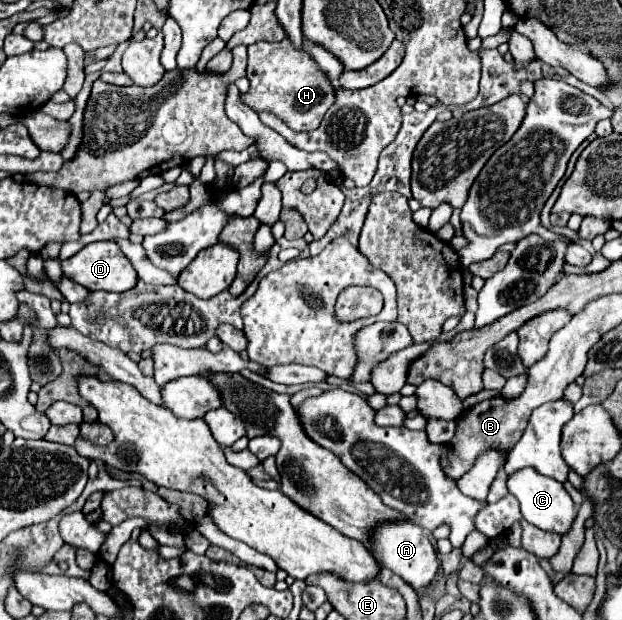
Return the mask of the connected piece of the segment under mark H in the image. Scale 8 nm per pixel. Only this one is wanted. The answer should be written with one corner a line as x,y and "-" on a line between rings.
287,38
281,42
273,42
273,44
255,42
253,46
249,46
247,48
247,78
251,82
251,88
247,94
241,94
241,100
255,112
273,112
295,132
315,130
335,100
335,92
327,76
317,68
317,64
309,58
309,54
305,54
303,50
295,50

